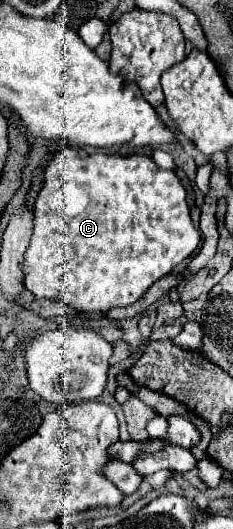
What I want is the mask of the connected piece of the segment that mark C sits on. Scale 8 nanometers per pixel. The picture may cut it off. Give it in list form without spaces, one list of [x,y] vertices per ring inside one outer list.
[[[65,147],[55,153],[55,157],[49,161],[49,165],[43,171],[43,187],[35,199],[35,219],[33,219],[33,237],[29,241],[29,247],[25,251],[25,263],[23,263],[23,273],[25,273],[25,287],[37,297],[45,299],[59,299],[63,303],[73,305],[81,313],[105,313],[111,307],[121,307],[121,305],[131,305],[137,299],[143,297],[143,293],[161,277],[165,277],[175,265],[179,265],[183,259],[187,259],[197,247],[199,247],[201,235],[193,227],[193,221],[189,217],[189,207],[185,201],[185,189],[177,175],[173,171],[165,171],[157,167],[151,157],[147,155],[105,155],[105,153],[91,153],[85,159],[79,157],[77,149]]]

